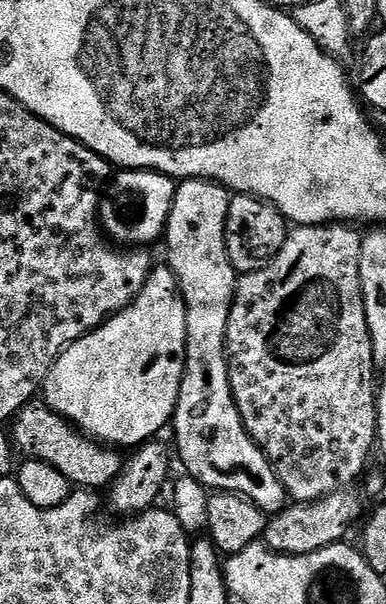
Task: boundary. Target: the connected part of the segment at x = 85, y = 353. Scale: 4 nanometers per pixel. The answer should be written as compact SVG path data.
M158 265L149 274L147 284L143 288L143 292L139 292L139 296L134 302L123 312L114 314L113 317L107 319L102 326L92 330L89 334L84 334L78 342L73 342L66 350L57 357L57 363L51 368L51 372L45 378L43 387L43 401L45 405L52 408L56 414L63 416L67 421L72 422L82 434L89 435L90 438L96 438L102 444L108 444L113 448L122 448L121 446L129 446L128 448L136 448L150 440L156 439L161 429L168 427L173 420L173 413L177 407L179 400L179 388L183 380L183 372L185 371L185 345L187 344L187 308L185 301L181 295L179 284L175 280L173 271L168 265Z

